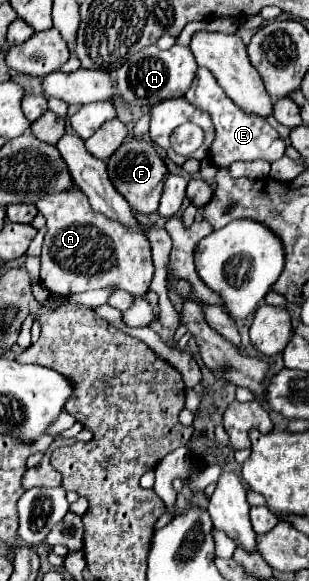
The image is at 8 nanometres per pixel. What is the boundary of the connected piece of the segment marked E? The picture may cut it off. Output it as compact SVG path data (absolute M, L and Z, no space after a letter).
M205 67L197 69L195 81L193 81L191 89L185 93L185 99L191 105L209 113L213 119L217 135L209 149L209 157L215 167L229 167L235 161L257 161L257 159L271 163L271 161L277 161L279 157L283 157L285 141L277 135L277 131L265 119L261 119L257 115L249 115L247 111L243 111L241 107L231 103L229 95L225 95L225 91L217 85L213 73L209 73Z

